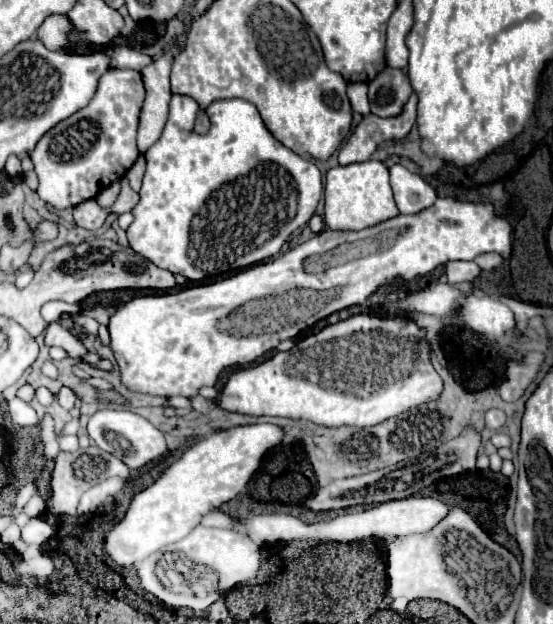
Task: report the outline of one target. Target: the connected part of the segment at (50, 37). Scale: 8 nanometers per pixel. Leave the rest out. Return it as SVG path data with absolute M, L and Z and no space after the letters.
M50 16L38 30L38 38L50 50L60 50L72 42L72 24L66 16Z

